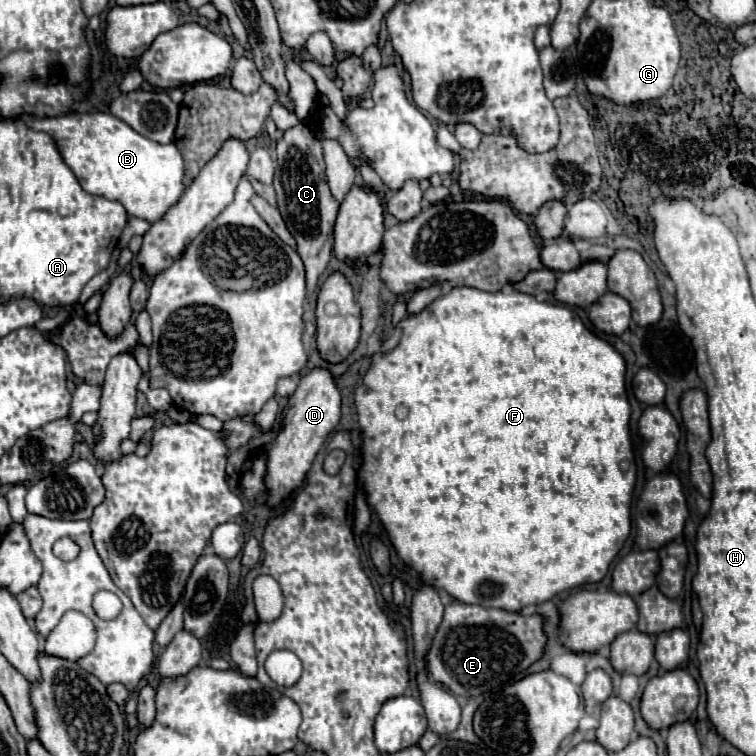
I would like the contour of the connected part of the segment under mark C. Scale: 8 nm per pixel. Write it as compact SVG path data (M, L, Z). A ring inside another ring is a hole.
M298 124L284 132L284 136L276 142L276 162L278 170L274 174L274 188L278 196L278 210L296 240L296 252L300 254L306 266L306 288L308 296L316 290L320 276L324 274L328 260L332 256L332 228L338 216L338 202L332 196L326 172L324 172L324 156L322 156L322 142L316 134L306 126Z

